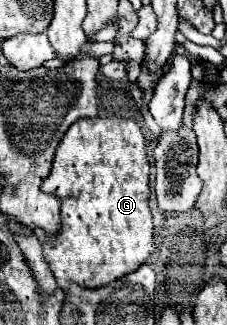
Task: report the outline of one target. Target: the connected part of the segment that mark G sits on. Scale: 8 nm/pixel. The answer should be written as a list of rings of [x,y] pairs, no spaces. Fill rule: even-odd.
[[[111,116],[111,118],[85,118],[85,120],[77,120],[77,124],[71,124],[69,132],[65,132],[65,136],[61,138],[61,144],[57,146],[57,152],[55,152],[55,158],[53,158],[53,166],[51,166],[51,172],[49,176],[45,178],[45,184],[41,184],[41,190],[43,192],[49,192],[49,194],[55,194],[61,198],[61,230],[55,238],[55,242],[50,244],[45,236],[45,232],[41,228],[35,228],[34,232],[37,234],[37,238],[43,242],[43,250],[45,250],[45,260],[49,264],[49,268],[53,270],[53,276],[57,280],[57,284],[65,290],[67,282],[77,282],[85,288],[97,288],[97,286],[103,286],[103,284],[109,284],[133,270],[137,270],[143,262],[149,260],[151,252],[154,250],[154,224],[151,214],[151,208],[149,208],[149,172],[151,172],[151,164],[149,164],[149,158],[147,158],[147,144],[145,144],[145,136],[141,132],[141,126],[135,122],[135,120],[127,120],[127,118],[119,118],[119,116]]]

